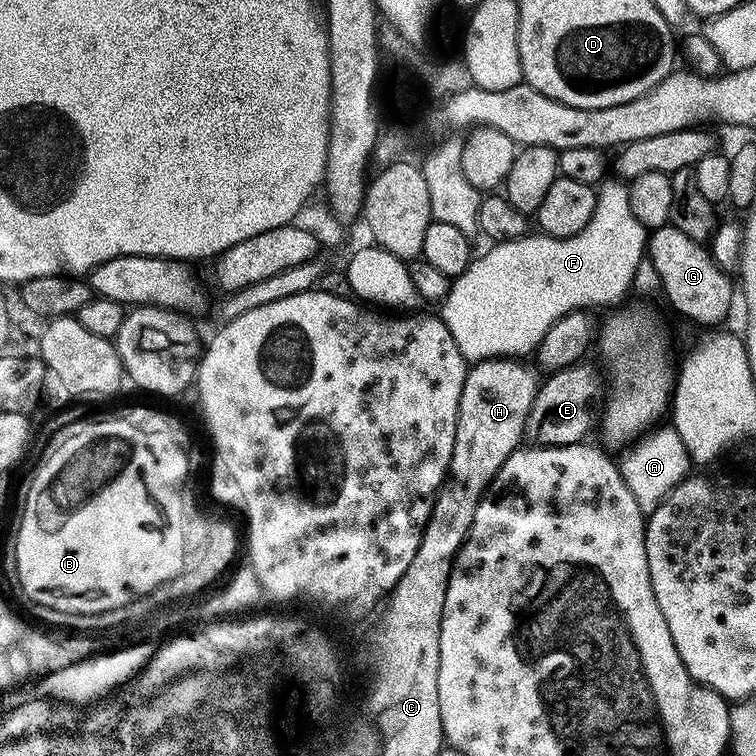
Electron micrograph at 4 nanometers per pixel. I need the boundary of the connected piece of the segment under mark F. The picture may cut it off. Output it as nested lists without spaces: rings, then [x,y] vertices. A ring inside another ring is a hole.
[[[608,176],[597,185],[596,188],[596,202],[592,218],[582,231],[570,237],[558,238],[549,236],[543,232],[534,232],[520,236],[518,239],[504,240],[491,245],[490,250],[486,251],[482,256],[478,255],[471,259],[469,265],[462,271],[462,273],[452,280],[452,286],[448,291],[447,298],[441,301],[440,304],[440,317],[445,326],[450,330],[450,334],[454,335],[454,342],[458,343],[458,350],[461,350],[464,360],[470,364],[482,360],[491,360],[497,358],[522,358],[531,355],[537,345],[540,344],[550,328],[566,313],[571,311],[581,311],[591,309],[590,306],[606,306],[610,308],[613,306],[621,305],[625,300],[624,296],[627,294],[637,272],[638,268],[643,263],[647,253],[647,237],[648,230],[639,222],[632,212],[629,200],[629,185],[619,177]]]

